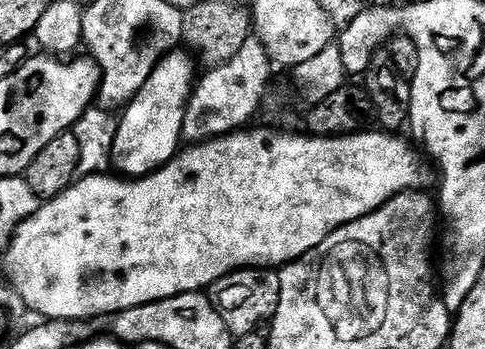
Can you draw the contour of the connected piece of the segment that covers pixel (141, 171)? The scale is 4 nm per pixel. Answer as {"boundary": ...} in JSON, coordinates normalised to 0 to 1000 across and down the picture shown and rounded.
{"boundary":[[[355,140],[346,160],[332,166],[309,209],[307,229],[289,264],[254,309],[241,358],[241,390],[235,393],[229,476],[256,507],[295,507],[309,501],[330,479],[361,456],[375,421],[379,384],[379,338],[388,312],[388,289],[396,281],[400,241],[408,226],[406,183],[398,160],[379,140]]]}

